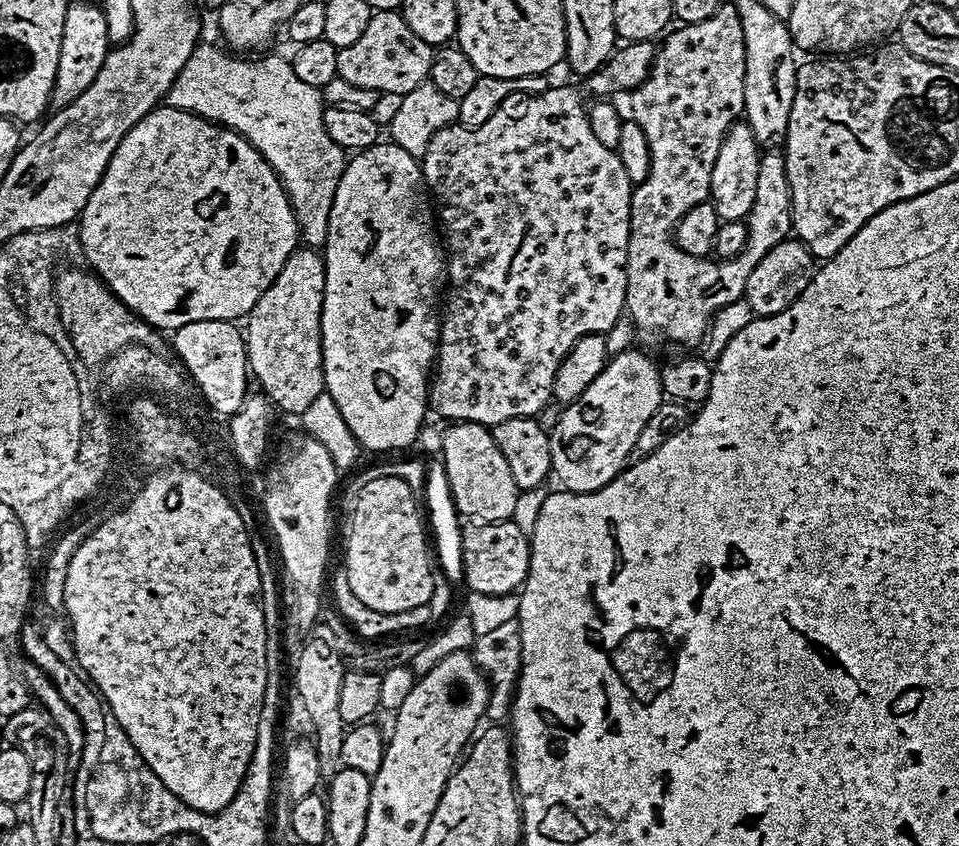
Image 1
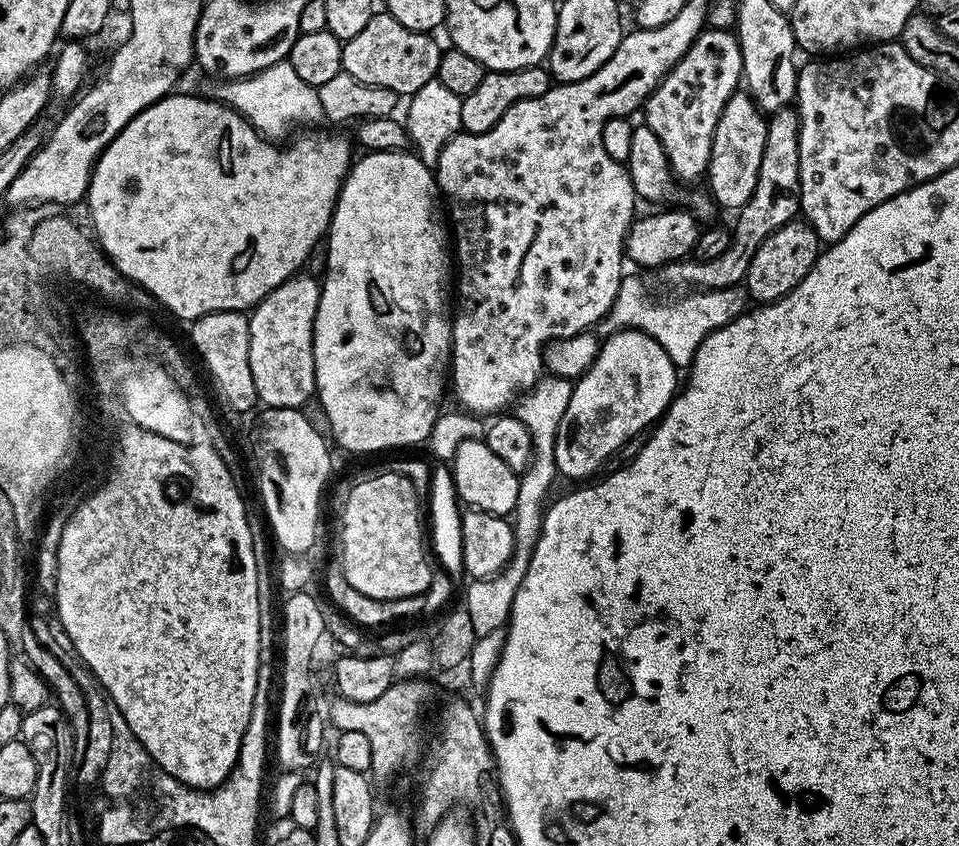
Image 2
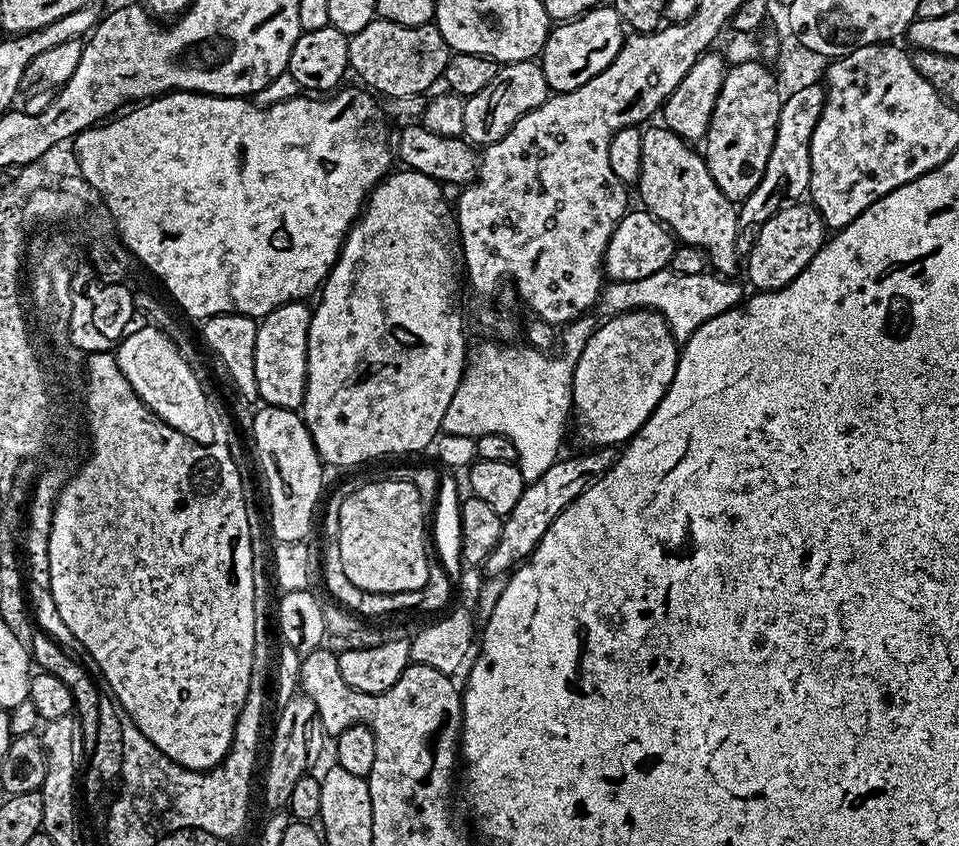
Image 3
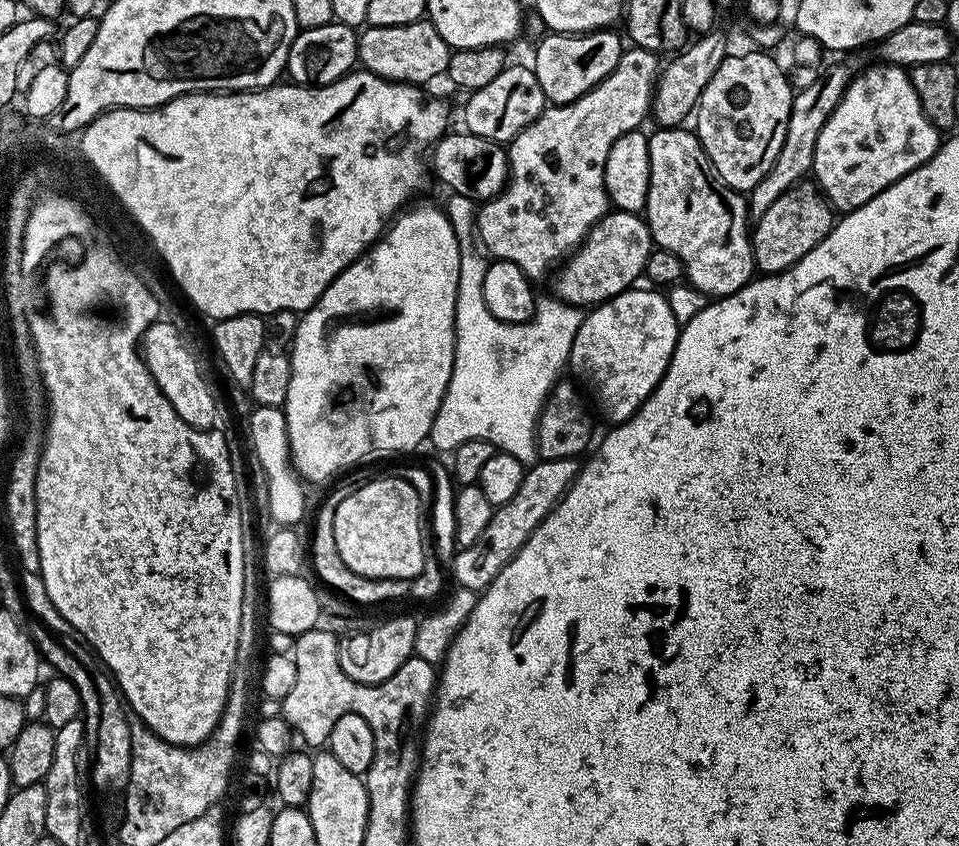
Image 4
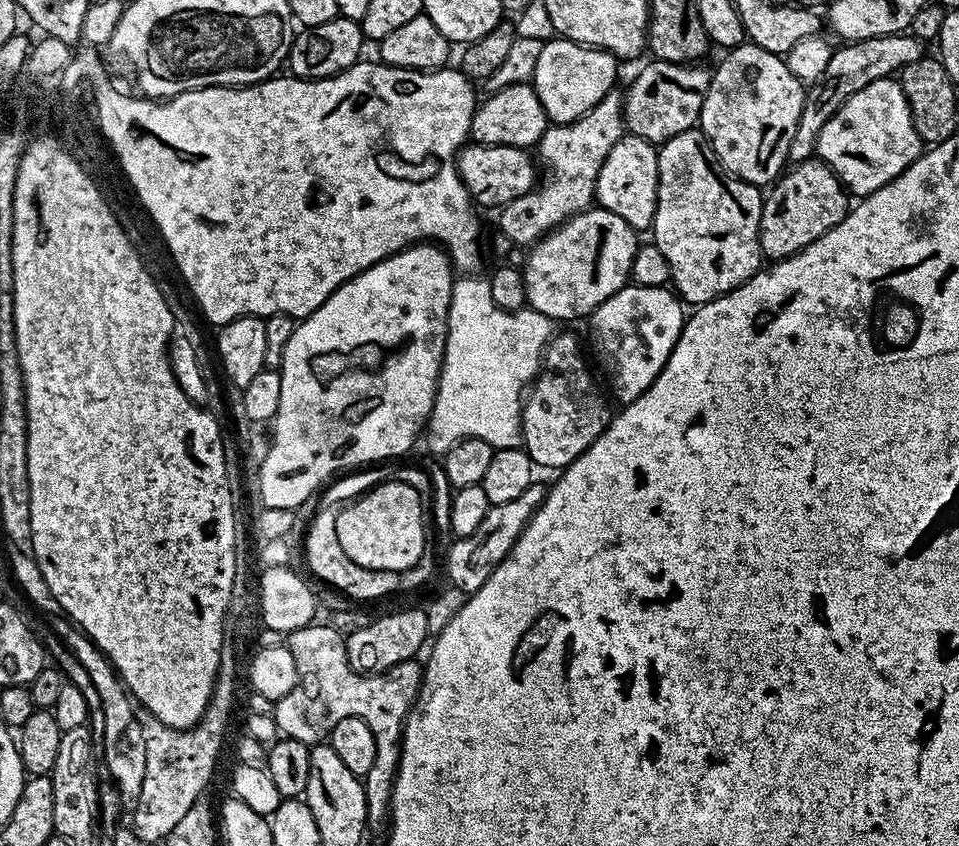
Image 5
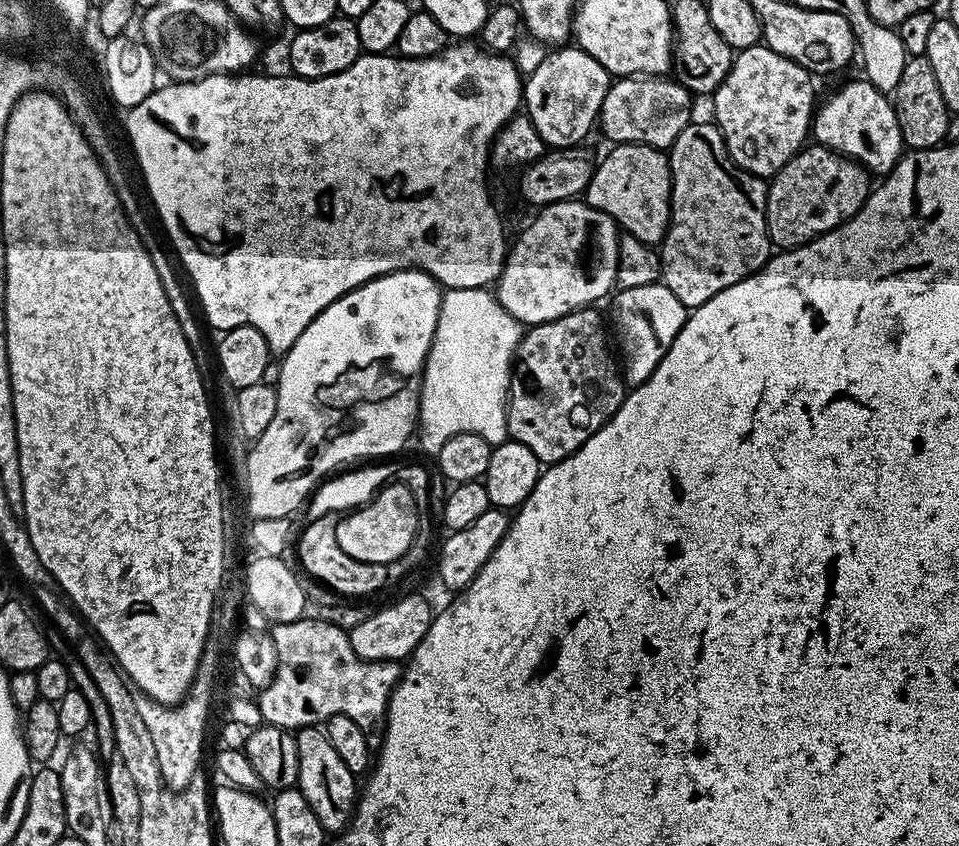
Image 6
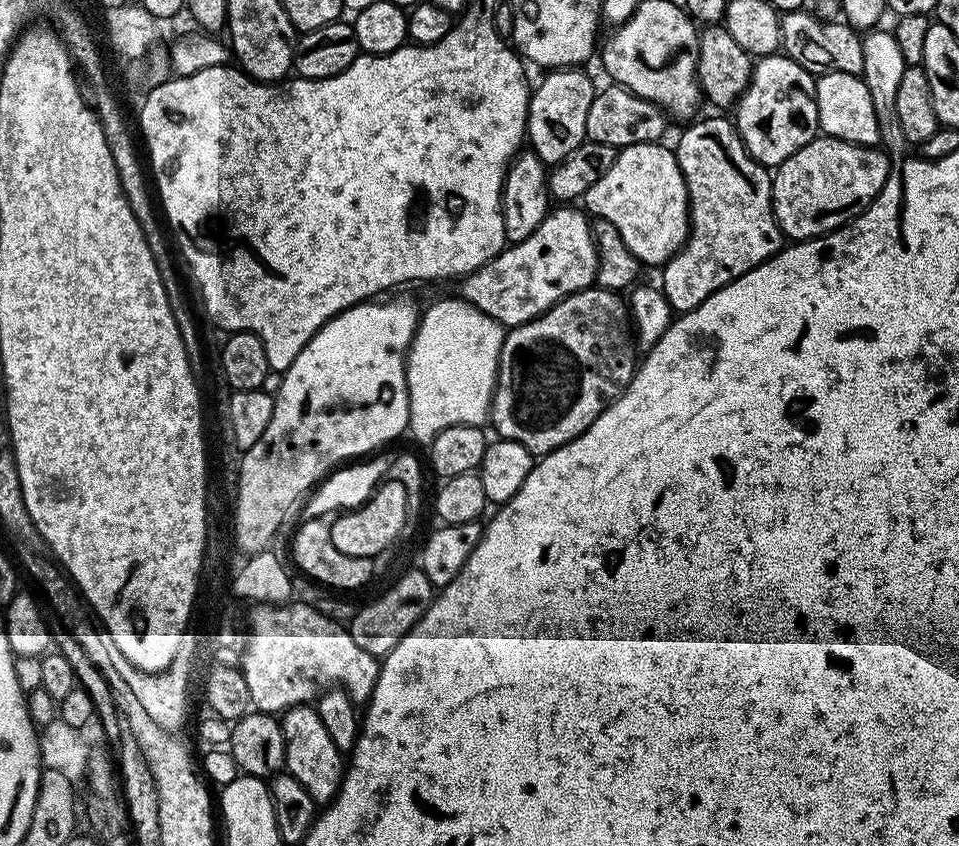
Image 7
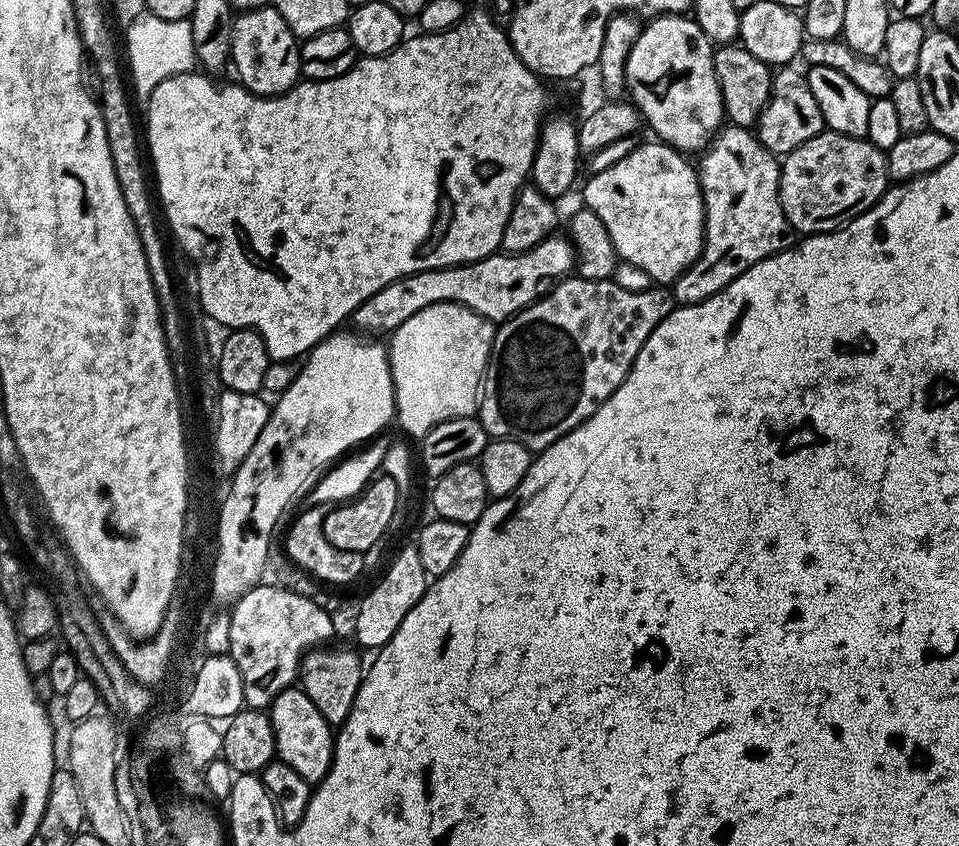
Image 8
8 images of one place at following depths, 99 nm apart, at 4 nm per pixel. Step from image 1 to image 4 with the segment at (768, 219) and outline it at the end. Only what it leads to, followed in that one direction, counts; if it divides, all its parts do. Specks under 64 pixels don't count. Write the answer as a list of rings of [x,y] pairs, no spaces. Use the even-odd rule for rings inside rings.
[[[832,64],[819,73],[816,81],[799,89],[793,95],[790,122],[786,126],[786,138],[782,142],[782,150],[778,150],[778,158],[774,166],[770,166],[766,178],[762,178],[762,182],[758,182],[758,186],[754,186],[750,193],[750,212],[753,217],[757,218],[766,213],[777,198],[782,198],[782,194],[791,191],[805,179],[804,175],[807,177],[811,173],[818,134],[822,126],[826,126],[826,118],[830,118],[830,114],[838,106],[853,75],[853,69],[848,69],[846,65]]]

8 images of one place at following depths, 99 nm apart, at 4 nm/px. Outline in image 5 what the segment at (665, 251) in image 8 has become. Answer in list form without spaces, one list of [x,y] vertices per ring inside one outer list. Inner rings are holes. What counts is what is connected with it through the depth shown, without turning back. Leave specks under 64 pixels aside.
[[[631,134],[621,136],[617,144],[606,154],[596,183],[595,203],[622,218],[634,229],[651,229],[656,199],[658,198],[657,145]]]

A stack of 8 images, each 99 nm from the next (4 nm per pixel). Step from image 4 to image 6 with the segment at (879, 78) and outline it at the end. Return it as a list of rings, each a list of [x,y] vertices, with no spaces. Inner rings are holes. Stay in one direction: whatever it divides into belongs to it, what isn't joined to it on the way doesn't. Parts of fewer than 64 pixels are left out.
[[[864,78],[842,85],[821,108],[819,105],[815,109],[810,136],[817,145],[824,145],[843,157],[855,160],[872,174],[891,172],[906,148],[891,99]]]

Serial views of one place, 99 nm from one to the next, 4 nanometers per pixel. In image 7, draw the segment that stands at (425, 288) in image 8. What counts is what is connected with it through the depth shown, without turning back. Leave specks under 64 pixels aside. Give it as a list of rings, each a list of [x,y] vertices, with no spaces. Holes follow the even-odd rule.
[[[553,207],[542,226],[538,226],[530,238],[508,244],[490,262],[469,272],[459,281],[462,299],[509,329],[538,318],[562,298],[583,288],[593,287],[598,254],[589,217],[577,208]]]

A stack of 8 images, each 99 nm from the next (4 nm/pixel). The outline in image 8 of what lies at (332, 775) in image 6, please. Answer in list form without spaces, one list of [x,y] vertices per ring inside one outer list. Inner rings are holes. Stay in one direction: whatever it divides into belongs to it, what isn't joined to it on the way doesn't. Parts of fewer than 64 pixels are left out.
[[[299,686],[278,693],[270,705],[270,715],[279,760],[286,762],[286,766],[294,766],[294,770],[298,770],[298,774],[302,774],[308,784],[315,786],[321,783],[324,775],[332,768],[333,725],[328,724],[322,714],[318,714],[318,706],[310,702],[310,698]]]

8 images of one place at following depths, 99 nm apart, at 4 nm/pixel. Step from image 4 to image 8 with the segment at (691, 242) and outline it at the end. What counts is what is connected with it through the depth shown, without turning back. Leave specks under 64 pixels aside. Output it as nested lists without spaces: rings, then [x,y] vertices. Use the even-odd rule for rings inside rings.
[[[734,123],[721,127],[716,139],[704,149],[699,160],[700,193],[704,196],[704,249],[700,257],[671,285],[672,294],[680,306],[700,304],[750,270],[750,266],[779,252],[789,251],[794,244],[794,231],[779,200],[781,161],[766,150],[766,146],[762,146],[755,131],[740,128]]]

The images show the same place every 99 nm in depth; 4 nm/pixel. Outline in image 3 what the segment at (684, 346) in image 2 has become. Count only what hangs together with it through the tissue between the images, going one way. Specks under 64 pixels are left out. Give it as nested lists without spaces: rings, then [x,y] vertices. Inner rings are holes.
[[[667,268],[640,279],[615,280],[605,283],[601,287],[592,310],[605,320],[609,316],[617,316],[618,313],[649,308],[659,312],[667,321],[672,336],[678,342],[683,342],[688,340],[690,334],[702,322],[735,308],[745,299],[746,291],[744,292],[740,283],[732,279],[734,278],[726,279],[706,270],[696,274],[678,274],[671,268]]]

